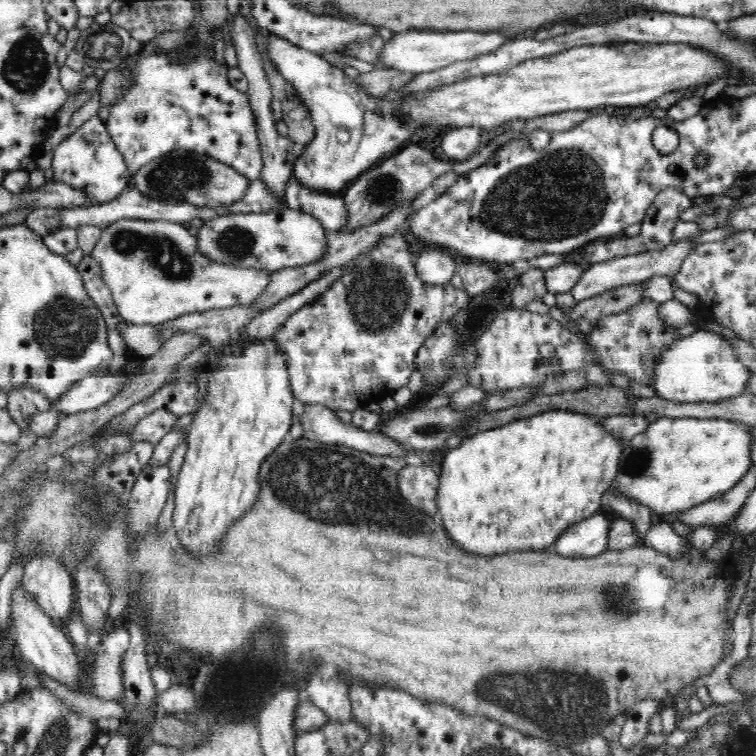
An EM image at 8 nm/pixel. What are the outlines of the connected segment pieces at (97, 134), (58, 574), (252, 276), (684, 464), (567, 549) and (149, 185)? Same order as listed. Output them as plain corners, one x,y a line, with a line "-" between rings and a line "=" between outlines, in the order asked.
98,116
84,122
76,132
68,135
55,147
51,168
57,180
91,195
95,202
105,203
114,200
127,188
129,172
124,155
112,142
105,122
=
46,556
26,562
20,582
24,589
35,594
39,605
54,621
63,624
76,612
76,586
72,574
54,558
=
135,218
116,220
116,222
112,222
112,224
109,224
104,228
101,238
98,239
96,247
93,248
91,256
95,258
97,265
101,268
102,279
106,282
106,285
112,293
113,303
117,307
117,311
120,314
121,319
128,324
156,325
192,312
201,312
213,309
232,309
236,306
251,307
256,305
263,298
262,294
264,294
266,289
271,286
271,280
273,277
271,272
262,271
260,268
234,267
224,263
212,262
211,259
208,259
208,256
204,256
203,252
201,252
201,248
199,248
199,240
190,234
186,224
165,220
142,220
=
660,417
625,444
626,449
621,454
621,469
611,488
626,498
637,500
638,504
647,506
658,515
688,510
726,493
744,478
748,468
752,466
750,444
752,436
739,419
=
600,512
591,514
586,521
568,528
551,550
560,556
572,558
598,557
608,550
613,522
=
179,149
178,152
166,153
140,166
132,178
132,188
144,193
153,201
179,205
192,203
198,206
229,206
244,198
250,180
240,173
233,172
228,165
220,164
214,158
200,153

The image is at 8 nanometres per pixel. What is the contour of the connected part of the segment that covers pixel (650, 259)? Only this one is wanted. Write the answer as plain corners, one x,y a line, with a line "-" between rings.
680,240
680,242
672,242
668,246
664,246
662,250
656,252
642,252
640,254
618,256
614,260
608,262
598,262
590,265
582,274
580,281
570,290
573,298
578,301
588,300
588,298
596,298
596,295
605,293
607,290
614,288
622,288
628,284
638,284
638,282
646,282
652,276
668,276
673,278
680,270
683,261
697,248
697,242
691,240

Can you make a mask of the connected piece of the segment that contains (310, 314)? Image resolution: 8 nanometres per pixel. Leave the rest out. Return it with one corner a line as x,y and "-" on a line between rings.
397,233
394,236
384,236
378,246
374,246
374,248
362,252
362,254
352,262
355,264
355,269
352,270
350,274
343,277
343,280
332,286
331,289
328,289
322,298
314,305
307,306
306,309
299,310
298,313
292,314
275,334
276,348
285,357
285,364
288,367
289,373
289,382
291,383
291,390
297,405
320,404
327,406
333,411
344,410
347,416
356,409
365,408
370,402
378,403
382,398
391,396
390,392
392,392
394,388
407,386
412,372
415,369
415,358
418,356
418,352
424,345
424,342
436,332
436,328
438,328
440,324
452,321
452,318
458,314
458,310
462,310
462,308
468,306
468,302
470,302
470,294
466,292
466,289
461,290
454,288
450,283
438,284
438,286
436,284
432,284
432,286
428,284
424,285
423,281
416,274
415,257
412,256
408,242
404,241
401,233

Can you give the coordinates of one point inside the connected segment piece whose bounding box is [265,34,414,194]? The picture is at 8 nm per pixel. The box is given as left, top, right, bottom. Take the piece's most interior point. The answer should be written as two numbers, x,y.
334,101

